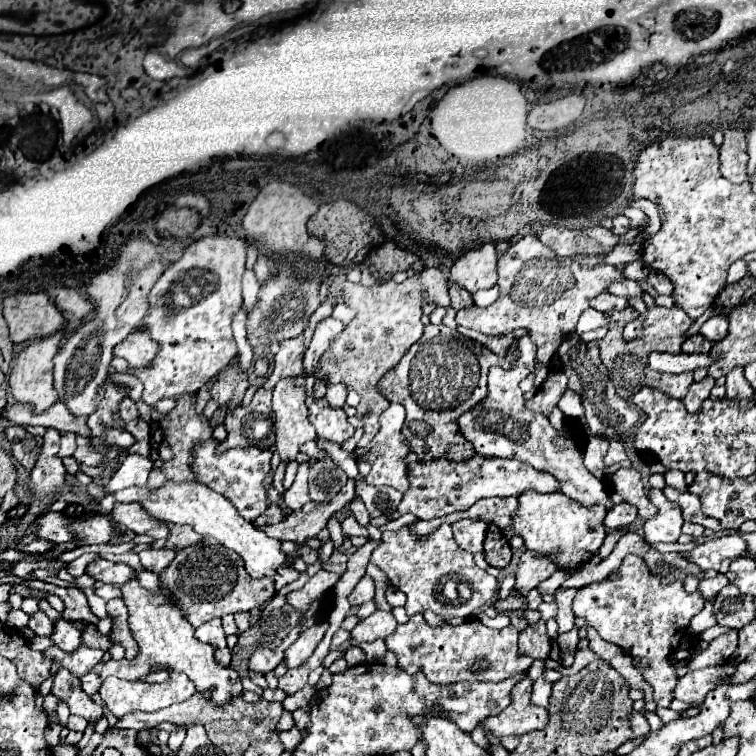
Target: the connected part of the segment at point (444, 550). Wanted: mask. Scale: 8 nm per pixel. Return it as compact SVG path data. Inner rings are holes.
M442 524L428 536L418 536L408 526L400 528L398 532L384 532L380 544L372 552L372 562L376 566L380 566L388 574L390 582L408 596L408 602L404 606L408 616L432 610L444 618L452 618L452 616L470 618L470 616L476 616L476 612L484 604L488 604L492 600L492 596L496 596L496 590L498 590L498 580L494 576L490 576L486 570L478 568L474 564L474 558L470 552L456 546L450 524ZM448 576L458 576L466 584L470 584L472 598L458 600L458 602L446 600L442 596L442 588L444 588Z

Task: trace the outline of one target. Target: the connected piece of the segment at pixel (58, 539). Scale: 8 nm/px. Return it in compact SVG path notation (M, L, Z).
M48 512L48 514L40 516L40 520L36 522L36 528L32 528L32 534L36 534L42 540L48 540L52 544L62 544L62 542L72 540L72 534L68 532L70 522L72 520L60 512Z

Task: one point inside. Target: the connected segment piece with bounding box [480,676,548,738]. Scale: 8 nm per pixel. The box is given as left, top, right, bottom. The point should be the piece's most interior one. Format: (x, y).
(521, 717)

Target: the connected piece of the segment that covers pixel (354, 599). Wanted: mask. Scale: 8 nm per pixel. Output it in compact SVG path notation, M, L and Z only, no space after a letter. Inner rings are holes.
M366 574L366 576L356 584L356 588L350 592L348 600L350 600L352 608L358 608L360 604L374 600L374 580Z

